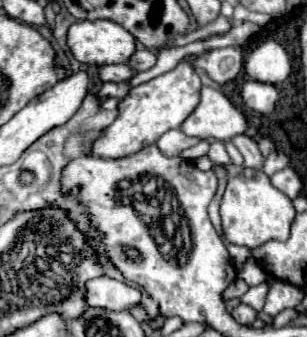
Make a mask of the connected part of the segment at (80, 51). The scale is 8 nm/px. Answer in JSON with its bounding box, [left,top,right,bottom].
[68,20,136,64]

